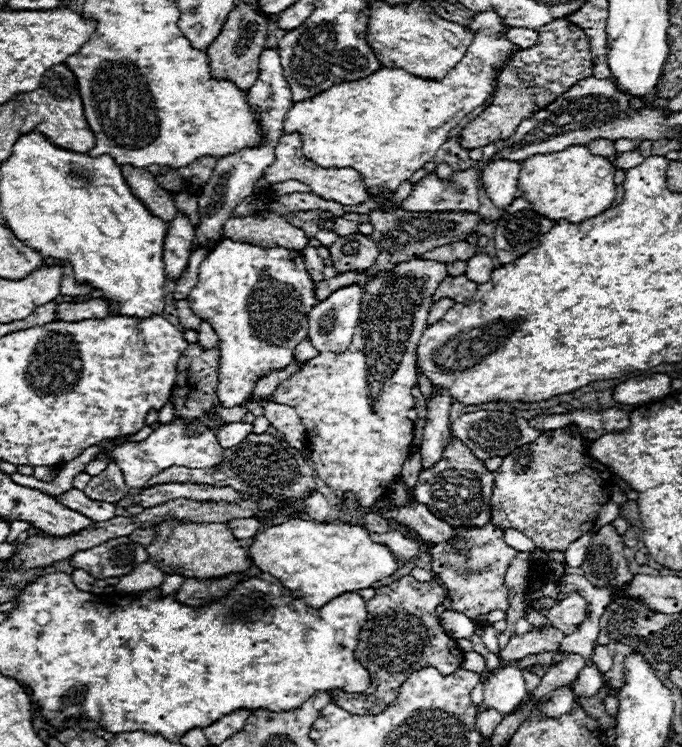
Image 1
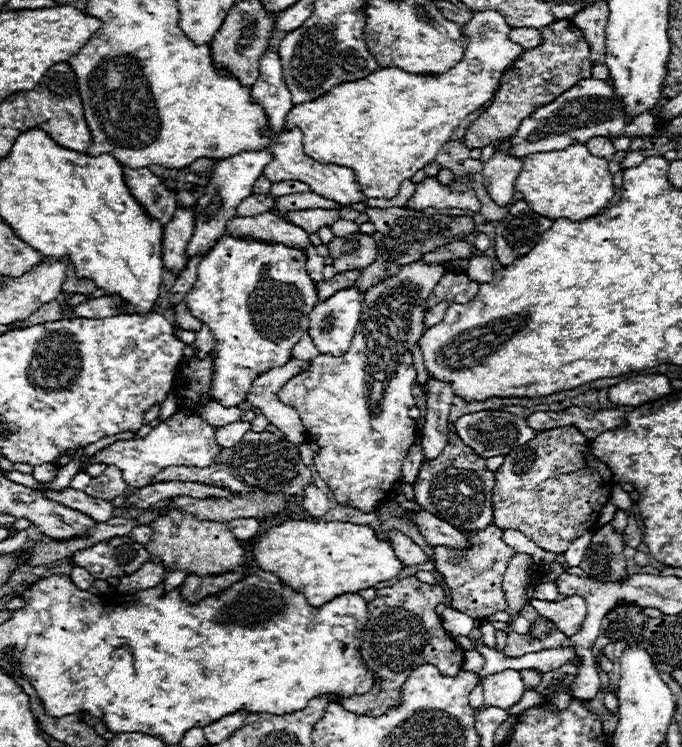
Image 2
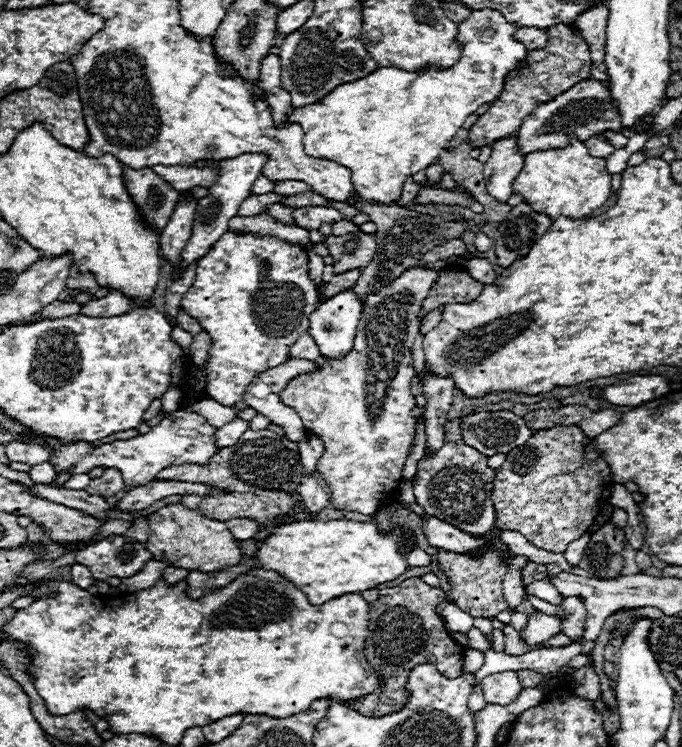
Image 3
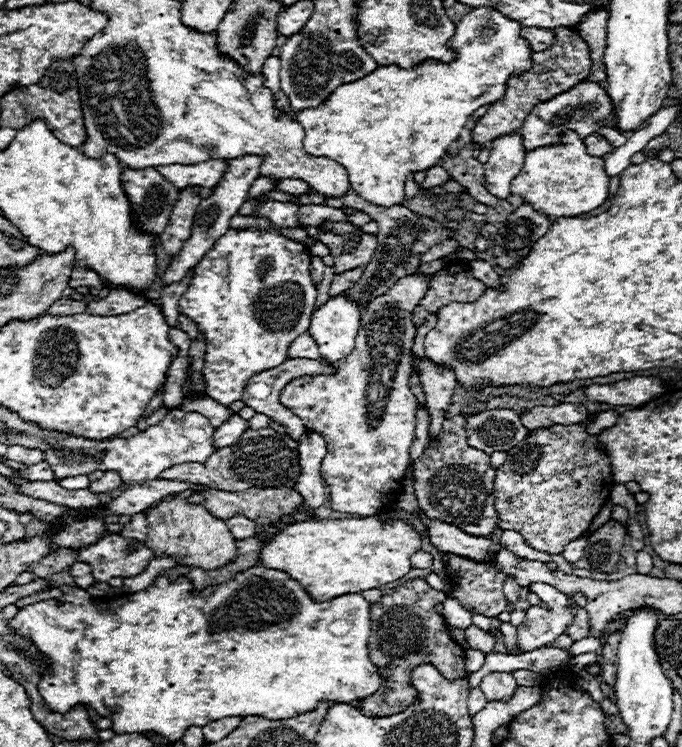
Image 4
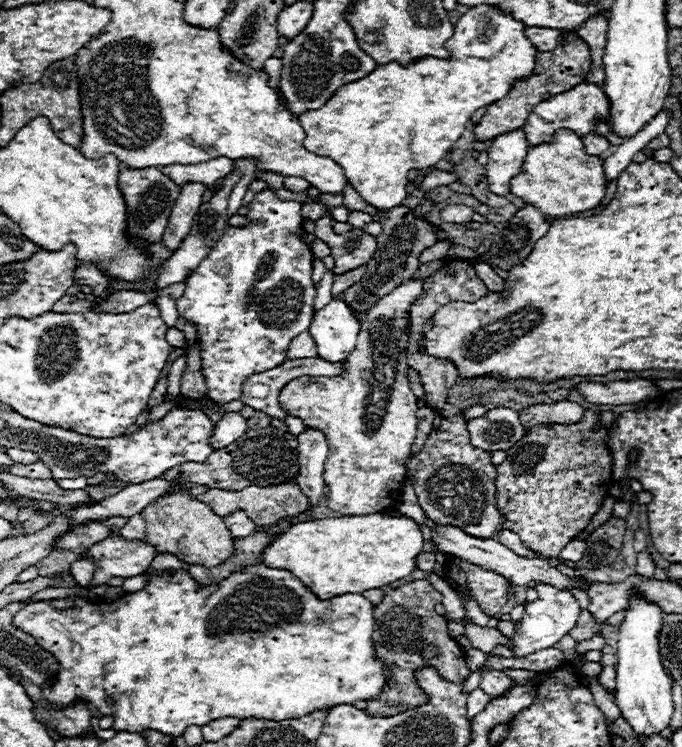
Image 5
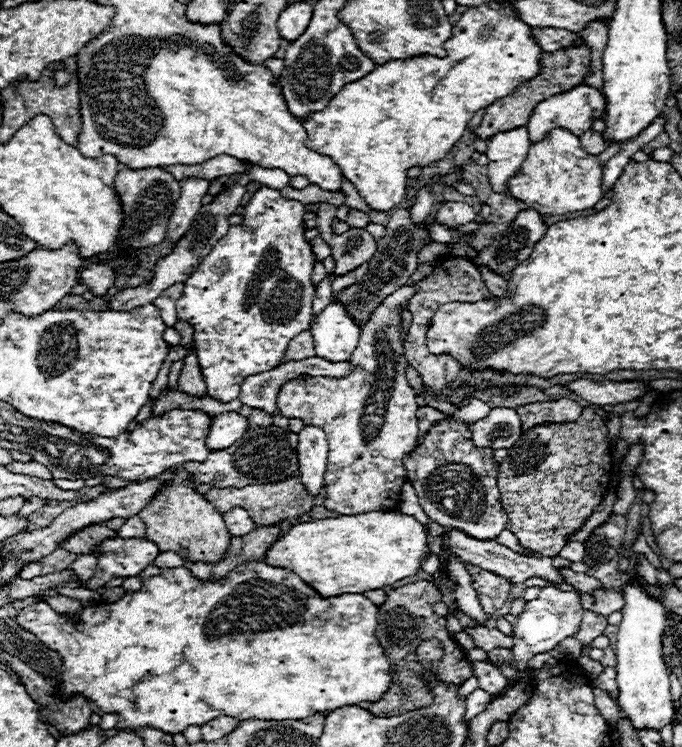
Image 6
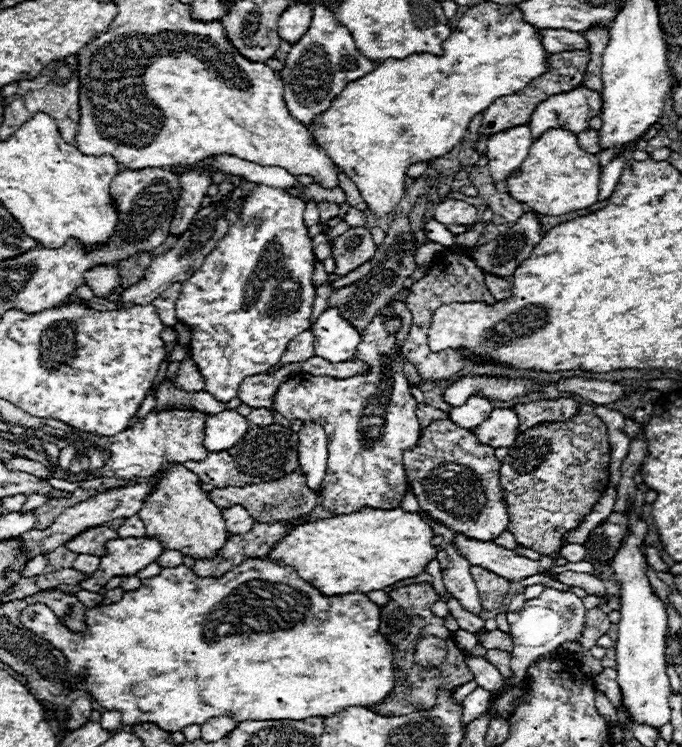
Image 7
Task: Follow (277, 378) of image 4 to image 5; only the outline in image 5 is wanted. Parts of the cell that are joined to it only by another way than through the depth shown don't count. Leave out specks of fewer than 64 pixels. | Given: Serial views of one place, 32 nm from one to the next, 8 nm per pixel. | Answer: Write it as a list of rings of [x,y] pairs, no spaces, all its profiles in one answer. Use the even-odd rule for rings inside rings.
[[[322,358],[286,360],[284,364],[280,364],[280,366],[272,368],[272,370],[268,370],[268,372],[260,372],[260,374],[256,374],[256,376],[250,376],[250,378],[244,382],[244,392],[242,392],[240,400],[242,400],[246,406],[250,406],[250,408],[268,414],[270,418],[278,418],[278,420],[282,420],[282,422],[288,426],[288,432],[290,432],[290,434],[300,436],[300,432],[304,432],[306,426],[302,424],[300,418],[290,416],[290,414],[278,404],[280,390],[284,388],[284,384],[288,384],[288,382],[294,380],[294,378],[300,378],[300,376],[338,376],[340,370],[342,370],[340,364],[332,364],[332,362],[326,362],[326,360],[322,360]]]

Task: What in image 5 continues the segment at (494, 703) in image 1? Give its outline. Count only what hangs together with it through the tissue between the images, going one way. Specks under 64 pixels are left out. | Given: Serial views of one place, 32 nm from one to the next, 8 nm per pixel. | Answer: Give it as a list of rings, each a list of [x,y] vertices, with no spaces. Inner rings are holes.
[[[498,670],[484,672],[484,674],[482,674],[482,680],[480,680],[480,688],[490,696],[490,700],[508,696],[508,692],[510,692],[514,686],[516,686],[514,680],[512,680],[510,676],[506,676],[504,672],[498,672]]]

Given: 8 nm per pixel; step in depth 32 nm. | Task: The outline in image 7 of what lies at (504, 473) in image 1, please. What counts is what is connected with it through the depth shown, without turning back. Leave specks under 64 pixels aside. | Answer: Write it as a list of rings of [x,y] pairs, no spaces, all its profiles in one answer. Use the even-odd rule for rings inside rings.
[[[580,406],[580,414],[568,422],[548,422],[538,424],[516,438],[516,444],[508,448],[508,456],[500,466],[500,488],[504,488],[504,502],[510,516],[508,532],[512,532],[518,544],[550,556],[560,552],[562,538],[576,530],[584,516],[592,512],[594,504],[600,500],[608,488],[608,466],[610,466],[610,444],[606,424],[594,414],[592,406]]]

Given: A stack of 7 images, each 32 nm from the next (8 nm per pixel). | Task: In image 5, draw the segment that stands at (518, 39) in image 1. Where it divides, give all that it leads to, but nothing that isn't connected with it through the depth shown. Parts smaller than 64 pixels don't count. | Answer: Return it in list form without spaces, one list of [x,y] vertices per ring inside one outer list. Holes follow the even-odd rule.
[[[526,28],[524,34],[534,44],[534,48],[538,52],[554,48],[558,44],[558,38],[560,38],[558,30],[544,30],[544,28]]]

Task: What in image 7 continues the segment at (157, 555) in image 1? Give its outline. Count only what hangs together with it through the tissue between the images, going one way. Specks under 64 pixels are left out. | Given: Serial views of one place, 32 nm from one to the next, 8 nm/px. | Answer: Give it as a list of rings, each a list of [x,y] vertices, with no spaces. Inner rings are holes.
[[[182,464],[162,468],[156,476],[158,486],[146,498],[138,516],[146,524],[146,536],[156,538],[164,550],[178,550],[182,556],[194,560],[212,560],[224,548],[228,530],[224,526],[222,512],[212,504],[206,492],[200,490],[198,478]]]

